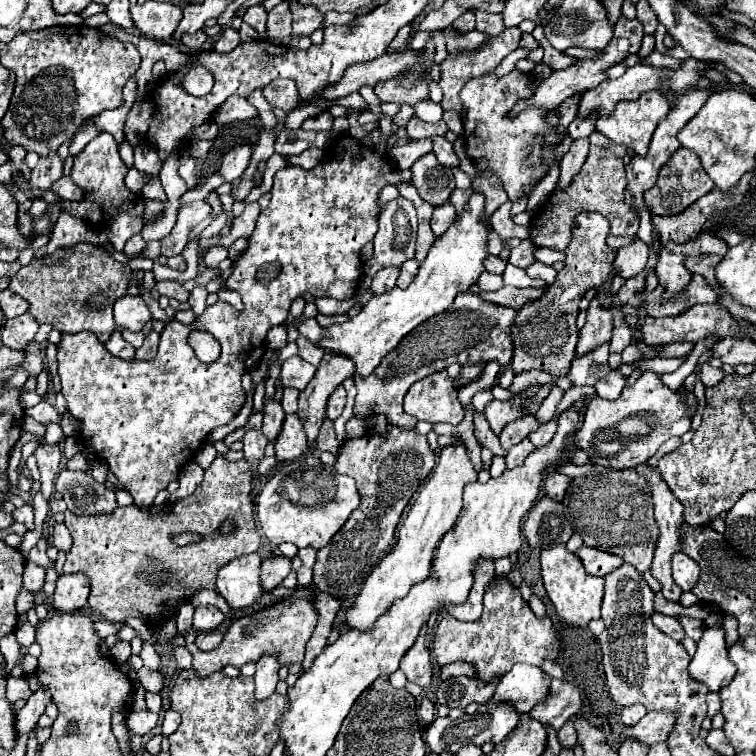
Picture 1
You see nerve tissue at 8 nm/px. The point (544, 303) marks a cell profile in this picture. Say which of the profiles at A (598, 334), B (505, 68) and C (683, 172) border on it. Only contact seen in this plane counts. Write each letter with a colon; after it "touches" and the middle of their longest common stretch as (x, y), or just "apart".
A: touches (577, 342)
B: apart
C: apart

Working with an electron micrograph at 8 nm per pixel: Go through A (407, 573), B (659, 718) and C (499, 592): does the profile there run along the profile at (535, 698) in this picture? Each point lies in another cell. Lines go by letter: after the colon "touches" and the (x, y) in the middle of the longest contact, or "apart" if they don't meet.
A: apart
B: apart
C: touches (518, 663)

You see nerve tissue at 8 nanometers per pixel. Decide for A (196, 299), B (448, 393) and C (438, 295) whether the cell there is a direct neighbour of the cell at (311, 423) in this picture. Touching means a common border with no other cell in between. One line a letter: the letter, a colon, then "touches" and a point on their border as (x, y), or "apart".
A: apart
B: apart
C: touches (347, 355)

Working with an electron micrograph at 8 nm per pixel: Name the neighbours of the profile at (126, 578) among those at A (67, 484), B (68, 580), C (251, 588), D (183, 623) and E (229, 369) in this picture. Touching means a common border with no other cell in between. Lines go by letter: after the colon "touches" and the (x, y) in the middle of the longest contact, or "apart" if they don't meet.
A: touches (91, 515)
B: touches (88, 583)
C: touches (227, 563)
D: touches (181, 606)
E: touches (142, 507)

